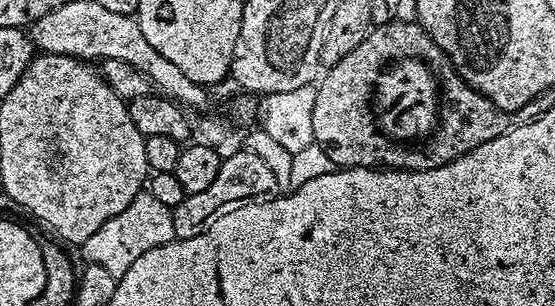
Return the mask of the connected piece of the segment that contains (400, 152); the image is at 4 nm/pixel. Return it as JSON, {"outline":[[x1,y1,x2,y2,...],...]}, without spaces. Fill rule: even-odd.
{"outline":[[393,19,387,25,376,25,370,31,370,35,366,35,366,39,362,39,362,43,358,43,358,47,354,47,354,51,350,51,350,55,346,55,346,59,342,59,342,63,338,63,333,69,327,70,323,77,319,82,314,99,314,142,317,145,324,146,326,155,330,155,333,166,336,167,346,169,375,169,377,167,386,169,433,169,434,167,442,167,446,163,474,151,474,147,482,147,482,143,490,143,490,139,498,139,498,135,502,135,510,127,509,114,502,112,497,105,490,103,490,99,486,99,478,90,466,84,456,74,451,59,438,47,438,43,434,43,430,34,416,21]]}

